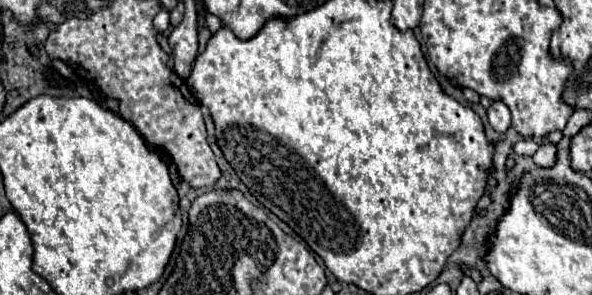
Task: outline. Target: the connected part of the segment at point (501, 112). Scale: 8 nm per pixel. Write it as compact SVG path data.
M496 100L488 108L488 122L496 132L506 132L510 128L510 110L504 102Z

